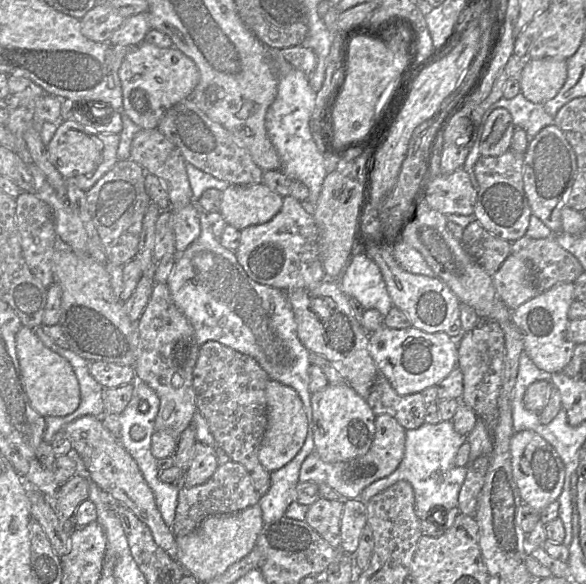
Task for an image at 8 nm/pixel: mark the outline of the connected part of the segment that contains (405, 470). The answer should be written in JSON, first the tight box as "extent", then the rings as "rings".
{"extent":[359,421,467,520],"rings":[[[441,421],[437,424],[428,424],[425,422],[417,429],[406,430],[405,451],[398,467],[390,475],[376,480],[364,488],[359,498],[362,501],[367,502],[371,497],[385,490],[397,481],[405,480],[408,481],[413,487],[415,514],[420,520],[431,519],[431,512],[435,509],[443,509],[447,511],[453,507],[457,507],[459,492],[467,474],[467,466],[463,467],[455,465],[455,458],[459,448],[466,441],[467,436],[457,433],[454,429],[452,421]]]}

